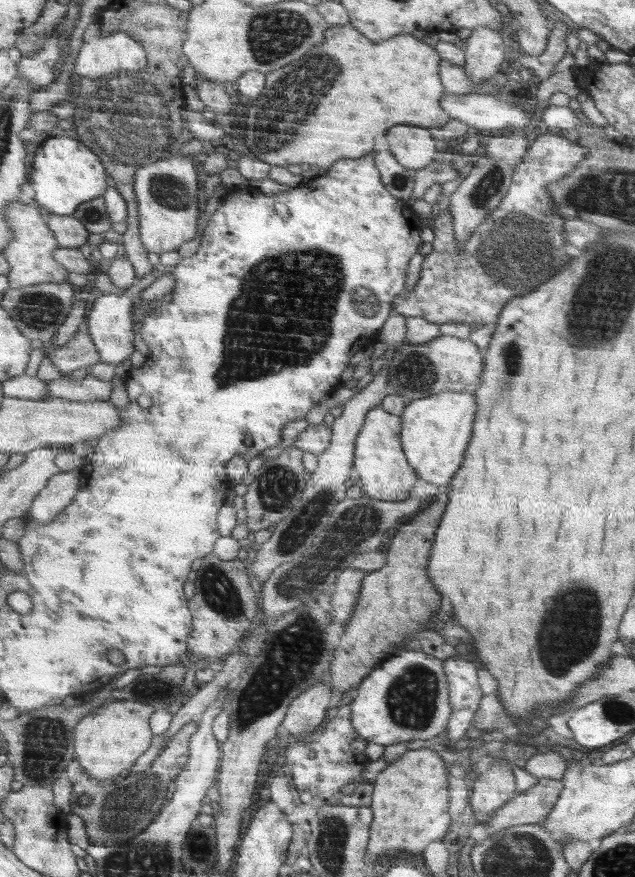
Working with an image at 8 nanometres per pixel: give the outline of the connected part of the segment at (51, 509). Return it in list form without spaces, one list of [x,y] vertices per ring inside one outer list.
[[[80,470],[63,471],[50,480],[50,484],[36,497],[31,519],[40,524],[50,524],[66,507],[74,502],[80,491]]]

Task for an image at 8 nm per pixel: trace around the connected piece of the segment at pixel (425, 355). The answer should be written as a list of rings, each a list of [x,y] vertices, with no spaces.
[[[441,335],[438,339],[425,344],[406,343],[389,352],[389,357],[390,359],[386,365],[389,388],[392,392],[399,394],[406,405],[433,396],[441,391],[464,391],[468,384],[478,383],[484,371],[483,353],[480,352],[480,348],[475,342],[454,336]]]

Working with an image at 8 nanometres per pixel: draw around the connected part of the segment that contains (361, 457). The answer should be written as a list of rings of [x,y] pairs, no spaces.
[[[378,406],[367,413],[363,428],[360,428],[359,436],[355,440],[353,470],[359,477],[362,492],[376,500],[402,502],[412,496],[412,490],[420,480],[412,464],[408,463],[406,453],[402,452],[400,428],[403,428],[400,418]]]

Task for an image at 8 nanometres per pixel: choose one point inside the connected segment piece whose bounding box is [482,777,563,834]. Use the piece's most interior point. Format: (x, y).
(532, 806)

